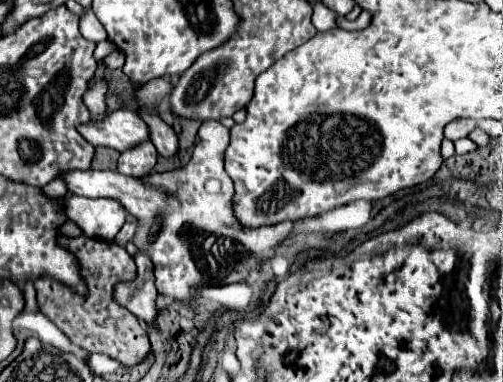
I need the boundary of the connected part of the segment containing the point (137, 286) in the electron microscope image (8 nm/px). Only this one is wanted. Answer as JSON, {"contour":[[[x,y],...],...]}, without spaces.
{"contour":[[[137,251],[135,255],[137,263],[137,275],[131,281],[121,281],[115,287],[115,301],[129,309],[137,319],[145,323],[153,323],[157,317],[157,307],[153,311],[155,299],[157,299],[157,287],[155,287],[155,275],[153,275],[153,261],[145,251]]]}

